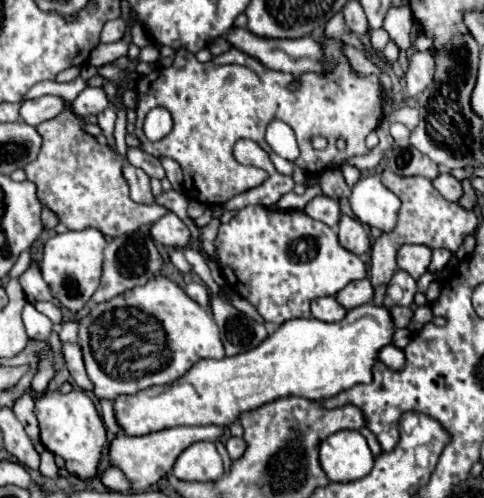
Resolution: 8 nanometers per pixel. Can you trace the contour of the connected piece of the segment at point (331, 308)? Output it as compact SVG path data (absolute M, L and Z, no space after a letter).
M326 296L326 298L316 298L312 302L312 318L322 320L322 322L340 322L346 316L346 310L336 302L334 296Z

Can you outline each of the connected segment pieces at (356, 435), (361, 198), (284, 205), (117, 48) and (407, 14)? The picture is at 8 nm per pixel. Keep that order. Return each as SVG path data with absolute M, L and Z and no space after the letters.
M340 430L320 444L320 466L330 482L364 478L374 464L366 438L356 430Z
M364 176L352 188L350 206L362 224L382 232L392 232L400 210L400 200L380 182L380 176Z
M316 183L308 187L302 195L297 195L293 191L285 194L280 198L276 207L278 210L303 210L312 198L319 195L321 195L321 188L319 183Z
M128 27L122 40L112 44L99 43L90 54L89 64L100 67L126 55L131 41L132 36Z
M392 6L384 18L382 28L388 32L390 40L400 48L406 50L410 46L410 30L412 30L412 12L410 6Z

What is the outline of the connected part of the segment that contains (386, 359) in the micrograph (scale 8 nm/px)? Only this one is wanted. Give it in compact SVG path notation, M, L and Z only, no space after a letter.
M392 344L384 346L380 352L378 352L378 360L384 362L388 368L392 370L400 370L404 368L404 352Z

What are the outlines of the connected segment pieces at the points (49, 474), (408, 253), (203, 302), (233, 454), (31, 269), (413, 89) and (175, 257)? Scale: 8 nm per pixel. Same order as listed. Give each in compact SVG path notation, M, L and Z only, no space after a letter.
M44 450L40 454L40 474L46 478L58 478L58 468L54 464L54 454L50 454L48 450Z
M404 244L398 248L396 252L396 264L398 264L398 270L404 270L408 272L414 280L418 280L428 264L430 264L430 254L432 250L428 246L414 246L414 244Z
M190 282L184 290L186 290L186 294L188 294L194 302L198 302L202 308L208 308L208 300L210 300L210 296L208 296L208 290L206 290L204 284Z
M230 436L228 440L226 440L226 450L228 450L228 454L230 454L230 458L232 460L238 460L244 452L246 452L246 440L242 440L242 438L234 438L234 436Z
M30 264L30 266L26 268L26 272L20 274L18 282L20 282L20 286L22 286L22 290L24 290L28 302L36 302L36 294L40 294L40 300L52 300L50 290L48 290L48 284L44 282L44 278L42 278L38 266Z
M416 52L410 58L410 66L406 72L406 96L420 94L434 80L434 70L436 62L432 60L432 52Z
M174 248L174 250L170 252L170 260L172 260L172 264L174 264L180 272L192 272L192 266L190 266L188 260L184 258L184 252L182 252L182 250Z

